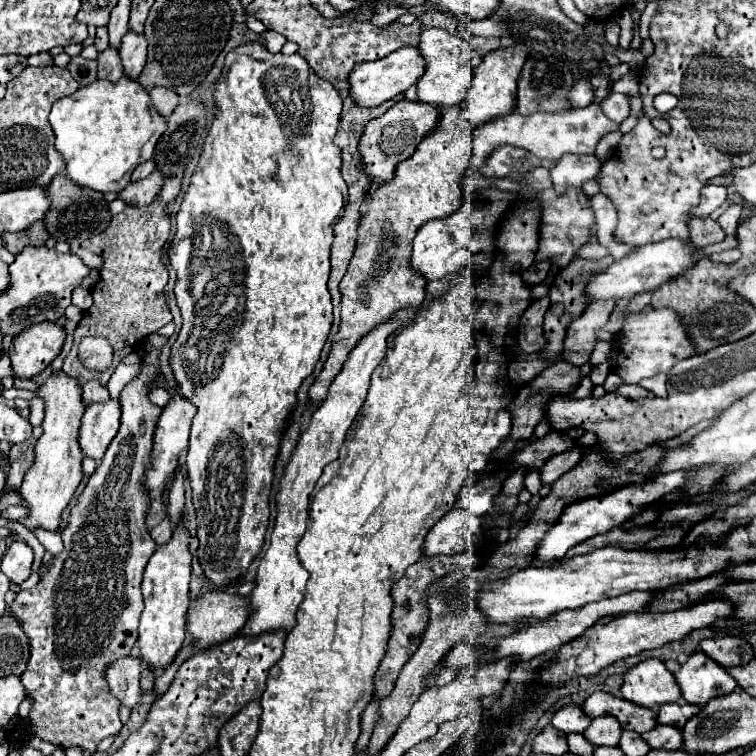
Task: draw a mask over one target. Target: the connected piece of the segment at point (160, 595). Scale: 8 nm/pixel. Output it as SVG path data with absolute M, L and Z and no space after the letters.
M180 522L174 528L172 540L168 544L162 544L156 548L152 558L146 564L144 580L142 580L142 594L144 594L144 612L138 626L138 644L140 644L140 656L152 670L164 670L168 668L176 654L182 648L182 642L186 638L186 612L190 608L188 598L188 584L192 578L192 554L188 550L188 530L184 522Z

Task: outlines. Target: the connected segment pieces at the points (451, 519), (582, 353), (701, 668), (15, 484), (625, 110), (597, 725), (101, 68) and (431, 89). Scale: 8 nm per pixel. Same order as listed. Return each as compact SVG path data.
M454 508L444 518L440 518L440 522L428 532L422 546L422 556L460 554L476 540L476 530L478 522L470 522L468 510Z
M598 302L588 304L584 314L580 318L576 318L570 326L568 326L568 334L564 338L564 352L562 352L562 360L566 360L572 366L582 366L588 362L594 344L596 344L596 334L592 332L596 326L606 324L610 316L610 308L598 306Z
M704 652L688 656L674 676L680 684L682 698L696 706L706 706L708 700L730 694L736 688L736 680L726 672L726 668L708 658Z
M34 428L32 436L28 440L24 440L22 444L12 444L10 448L10 474L8 474L8 488L10 490L18 490L22 480L24 480L24 474L32 468L32 462L34 462L34 446L36 446L36 440L42 436L42 428Z
M612 92L612 94L600 104L600 108L604 110L604 114L606 114L610 120L614 120L616 124L620 124L620 122L624 122L626 116L630 114L628 94L616 94L616 92Z
M600 716L594 718L588 730L584 732L586 740L590 740L594 746L618 746L622 728L612 716Z
M108 46L104 52L98 54L98 78L106 78L110 82L116 82L124 74L118 50Z
M426 28L426 30L422 30L418 50L426 60L426 72L416 84L418 98L422 102L436 104L440 108L452 106L452 104L458 104L460 100L464 100L473 78L473 68L470 66L472 50L470 50L468 42L444 32L442 28Z

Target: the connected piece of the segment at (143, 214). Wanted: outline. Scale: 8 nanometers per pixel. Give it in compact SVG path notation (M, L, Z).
M154 200L152 204L142 208L128 206L124 212L112 218L110 226L102 234L96 234L82 244L90 252L104 256L104 268L100 272L100 282L92 290L94 306L82 316L82 320L74 330L72 352L78 348L82 338L100 336L112 344L114 360L112 366L100 374L82 366L82 362L76 362L76 352L74 354L70 352L68 358L64 360L62 370L78 378L80 384L86 384L92 378L98 378L102 380L102 384L106 384L112 372L116 370L116 364L130 352L136 352L144 336L160 330L164 324L172 320L164 294L164 288L168 284L168 270L162 262L162 250L168 238L170 238L170 212L164 202Z

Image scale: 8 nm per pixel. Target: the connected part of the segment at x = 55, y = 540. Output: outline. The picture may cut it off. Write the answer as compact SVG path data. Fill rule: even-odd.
M30 530L30 532L38 538L38 542L52 555L59 554L63 550L63 542L59 532L48 530Z

